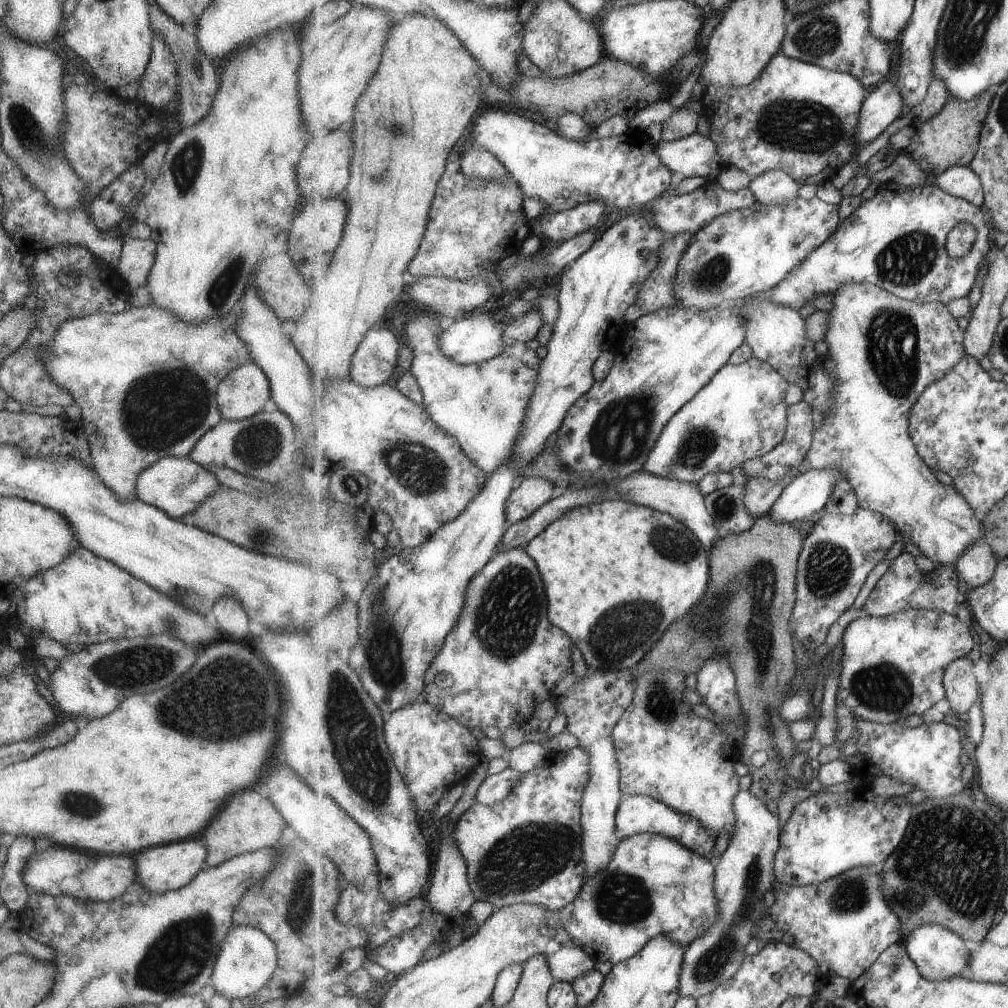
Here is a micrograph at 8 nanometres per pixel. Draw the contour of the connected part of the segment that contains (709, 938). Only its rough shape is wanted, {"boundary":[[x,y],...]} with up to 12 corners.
{"boundary":[[737,794],[715,863],[718,921],[687,947],[682,996],[739,972],[777,882],[777,814]]}

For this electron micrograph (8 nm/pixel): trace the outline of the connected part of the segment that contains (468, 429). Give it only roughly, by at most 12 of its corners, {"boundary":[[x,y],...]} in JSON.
{"boundary":[[405,328],[431,418],[488,475],[512,457],[542,359],[523,341],[484,363]]}

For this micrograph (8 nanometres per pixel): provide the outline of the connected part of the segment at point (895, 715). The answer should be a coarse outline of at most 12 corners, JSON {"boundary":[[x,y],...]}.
{"boundary":[[865,615],[844,632],[836,702],[901,722],[946,698],[975,648],[956,615]]}

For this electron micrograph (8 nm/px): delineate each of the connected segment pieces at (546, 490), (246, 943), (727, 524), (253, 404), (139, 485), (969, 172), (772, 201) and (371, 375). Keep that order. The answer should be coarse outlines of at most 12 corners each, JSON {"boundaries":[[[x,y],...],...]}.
{"boundaries":[[[525,477],[511,493],[507,529],[528,519],[566,490]],[[230,925],[209,984],[252,998],[276,965],[275,945],[249,925]],[[732,470],[731,486],[706,495],[722,535],[746,535],[756,518],[746,509],[750,476]],[[253,362],[229,371],[214,390],[221,419],[258,413],[267,377]],[[187,456],[137,475],[135,498],[180,519],[219,485]],[[970,166],[951,167],[935,178],[949,194],[984,206],[981,177]],[[784,170],[749,183],[759,203],[777,206],[800,196],[800,184]],[[373,327],[354,354],[350,379],[364,387],[392,382],[397,330]]]}

